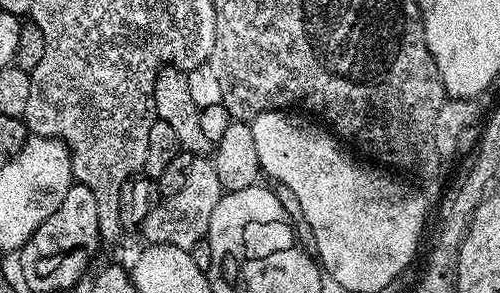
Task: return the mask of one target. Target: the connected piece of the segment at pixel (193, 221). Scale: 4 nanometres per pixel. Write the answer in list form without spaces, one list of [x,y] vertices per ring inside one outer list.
[[[202,154],[195,155],[192,166],[188,166],[188,178],[182,189],[177,194],[159,199],[148,218],[144,218],[140,235],[146,239],[147,245],[167,244],[190,250],[205,240],[208,222],[212,222],[212,210],[216,210],[216,202],[220,202],[223,194],[213,159]]]

